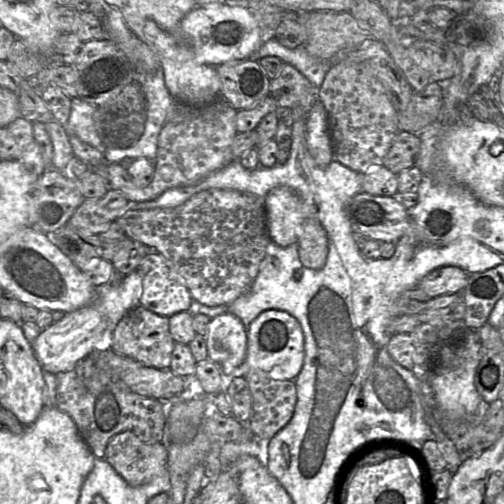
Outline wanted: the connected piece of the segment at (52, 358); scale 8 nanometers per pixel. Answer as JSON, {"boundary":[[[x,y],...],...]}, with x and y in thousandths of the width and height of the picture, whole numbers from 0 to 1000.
{"boundary":[[[272,536],[252,544],[234,567],[212,562],[188,569],[190,589],[181,603],[129,621],[121,635],[103,639],[95,651],[83,655],[62,683],[85,734],[103,742],[141,736],[190,692],[220,692],[222,665],[232,643],[252,619],[276,605],[284,577],[282,550]]]}

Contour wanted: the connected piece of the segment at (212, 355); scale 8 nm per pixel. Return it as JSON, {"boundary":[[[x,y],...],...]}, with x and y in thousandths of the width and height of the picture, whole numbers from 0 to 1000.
{"boundary":[[[448,619],[417,635],[409,663],[413,710],[452,746],[488,710],[490,649],[468,625]]]}

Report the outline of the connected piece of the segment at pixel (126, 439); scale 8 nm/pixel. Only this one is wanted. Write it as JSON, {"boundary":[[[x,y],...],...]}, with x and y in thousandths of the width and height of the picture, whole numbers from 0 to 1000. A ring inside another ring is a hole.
{"boundary":[[[262,855],[224,865],[210,891],[208,913],[260,964],[292,960],[331,929],[331,883],[286,879]]]}

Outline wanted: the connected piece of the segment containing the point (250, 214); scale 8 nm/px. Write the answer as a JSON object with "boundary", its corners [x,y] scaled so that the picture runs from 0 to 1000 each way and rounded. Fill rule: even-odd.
{"boundary":[[[456,375],[401,377],[343,413],[256,415],[228,438],[246,454],[250,468],[321,504],[359,548],[383,595],[417,609],[452,605],[496,571],[538,478],[528,444],[524,395]]]}

